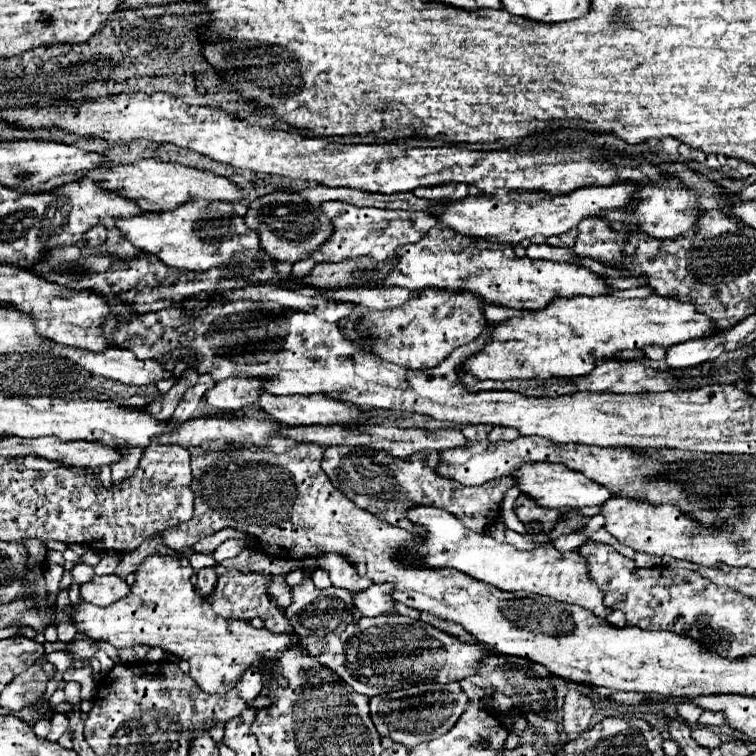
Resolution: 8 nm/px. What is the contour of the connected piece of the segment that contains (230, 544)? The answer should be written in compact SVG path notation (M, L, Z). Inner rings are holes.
M226 539L226 541L212 553L212 557L214 557L218 563L222 563L224 559L238 557L242 549L244 549L244 541L240 541L240 539Z

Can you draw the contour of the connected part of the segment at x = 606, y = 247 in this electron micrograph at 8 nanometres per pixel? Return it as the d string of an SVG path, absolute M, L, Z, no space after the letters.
M584 219L578 229L580 237L574 245L576 255L592 257L604 265L616 265L622 259L630 233L612 231L604 219Z

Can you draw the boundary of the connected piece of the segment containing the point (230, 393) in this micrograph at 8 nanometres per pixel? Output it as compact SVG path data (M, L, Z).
M228 377L216 383L206 393L206 403L222 409L222 411L234 411L242 409L246 405L254 405L258 401L258 393L262 391L262 381L254 377Z

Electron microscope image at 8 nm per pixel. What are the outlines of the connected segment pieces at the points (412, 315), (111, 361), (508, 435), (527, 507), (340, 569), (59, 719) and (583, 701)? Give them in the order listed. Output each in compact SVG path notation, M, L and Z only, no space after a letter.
M422 291L400 309L368 313L358 325L360 333L376 337L374 353L408 369L430 369L442 363L456 347L474 341L486 327L482 303L476 295L450 291Z
M68 347L62 351L66 359L78 363L82 369L94 375L122 381L126 385L150 385L160 379L172 379L172 373L168 373L158 361L154 359L140 361L128 349L108 347L108 351L92 353L92 351Z
M494 426L487 438L490 441L511 441L518 436L520 436L519 432L512 427Z
M520 495L514 505L516 517L526 525L530 533L548 533L560 519L560 511L552 511L536 505L528 495Z
M330 553L330 555L322 555L318 557L318 567L326 569L330 573L332 585L350 591L352 595L356 591L364 591L372 585L372 581L368 577L360 577L354 569L354 565L350 565L342 555Z
M54 713L54 715L50 717L50 721L52 721L52 731L50 731L50 735L48 735L46 739L52 741L52 743L58 743L58 739L62 737L62 733L64 733L66 727L68 727L68 717L66 717L64 713Z
M570 691L564 703L564 717L562 717L564 733L572 737L586 731L590 725L592 713L594 713L594 703L590 701L590 697L578 691Z

